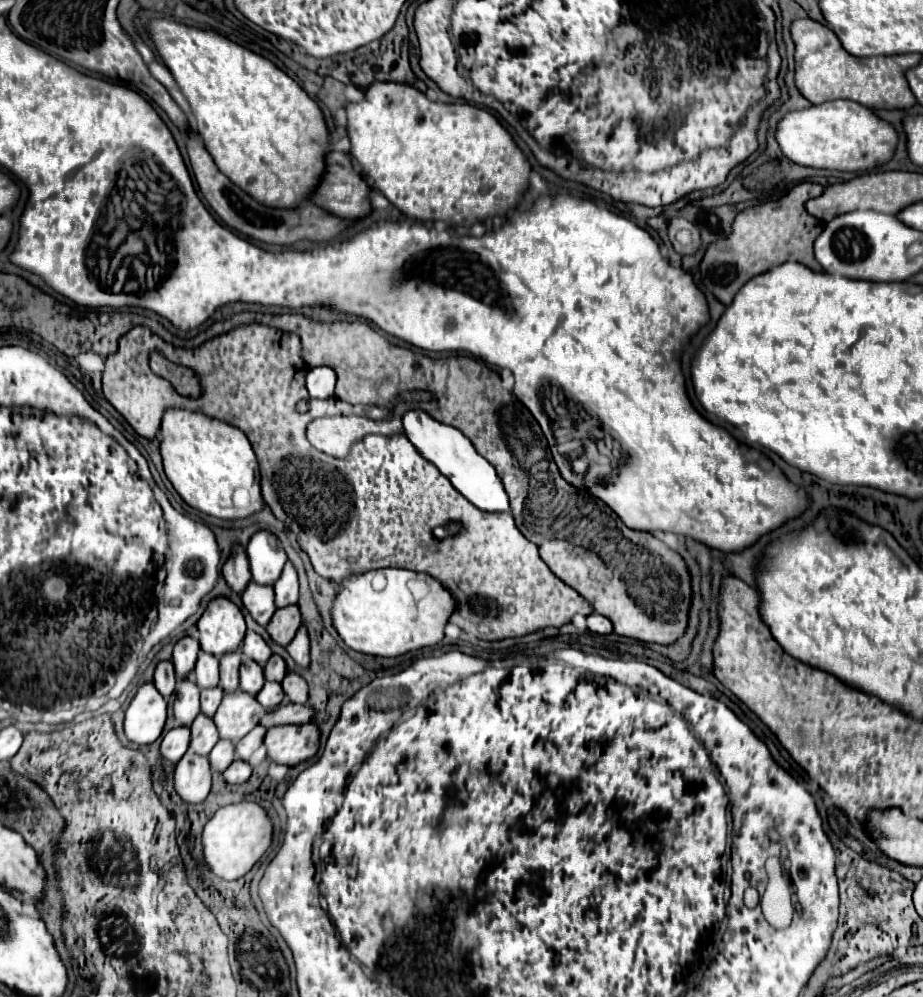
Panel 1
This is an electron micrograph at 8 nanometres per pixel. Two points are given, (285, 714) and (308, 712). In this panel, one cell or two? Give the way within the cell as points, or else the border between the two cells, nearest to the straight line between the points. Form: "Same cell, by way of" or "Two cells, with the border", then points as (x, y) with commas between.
Same cell, by way of (291, 717)

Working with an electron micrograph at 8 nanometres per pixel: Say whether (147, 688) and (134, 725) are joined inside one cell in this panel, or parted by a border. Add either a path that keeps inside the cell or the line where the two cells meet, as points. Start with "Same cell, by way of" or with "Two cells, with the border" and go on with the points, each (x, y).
Same cell, by way of (138, 707)

